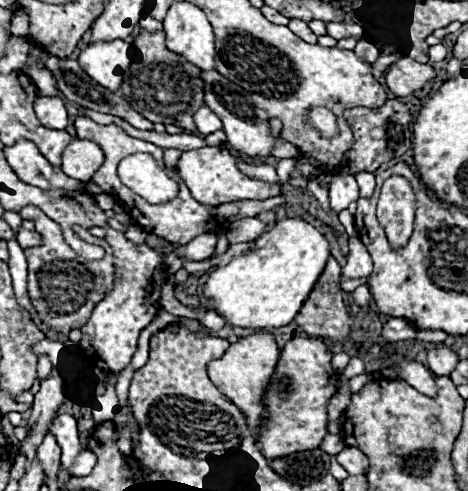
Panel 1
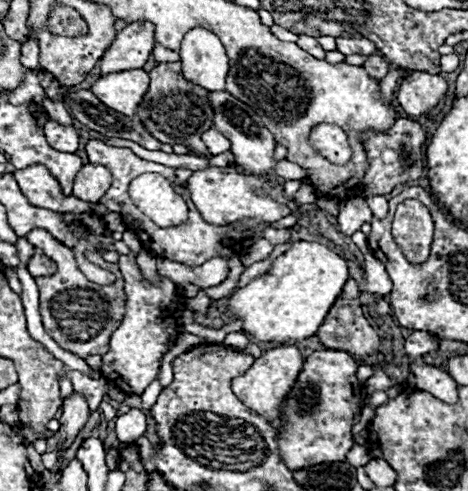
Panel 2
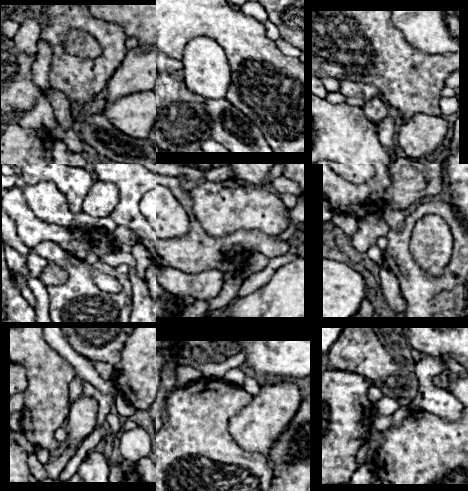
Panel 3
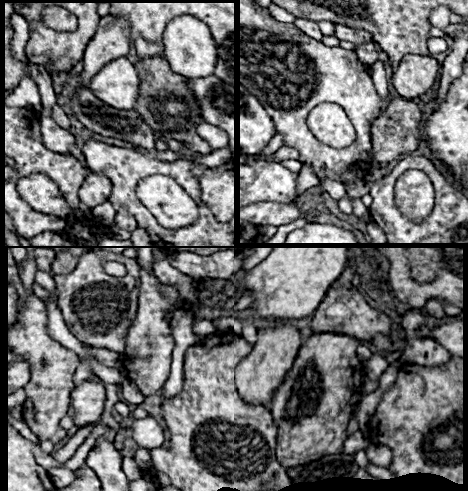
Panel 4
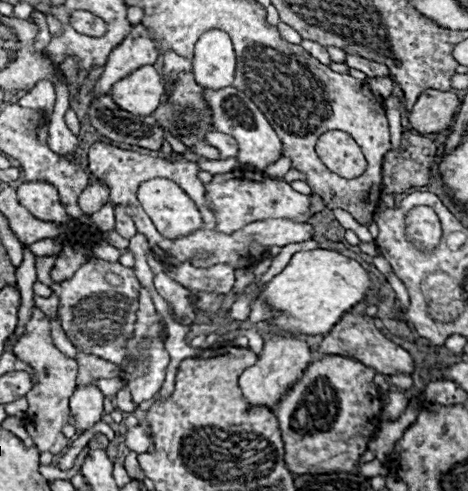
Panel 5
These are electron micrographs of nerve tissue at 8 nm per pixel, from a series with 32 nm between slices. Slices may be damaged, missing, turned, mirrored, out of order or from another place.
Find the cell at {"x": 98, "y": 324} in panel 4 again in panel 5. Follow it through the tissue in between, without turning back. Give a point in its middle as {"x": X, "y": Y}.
{"x": 99, "y": 318}

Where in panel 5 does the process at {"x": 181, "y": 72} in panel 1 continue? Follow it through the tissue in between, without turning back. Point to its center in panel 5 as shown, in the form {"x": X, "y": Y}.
{"x": 184, "y": 113}

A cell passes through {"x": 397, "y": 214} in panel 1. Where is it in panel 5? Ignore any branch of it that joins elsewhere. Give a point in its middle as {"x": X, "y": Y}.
{"x": 423, "y": 227}

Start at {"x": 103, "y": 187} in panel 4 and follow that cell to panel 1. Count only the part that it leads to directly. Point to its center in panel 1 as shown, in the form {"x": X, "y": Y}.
{"x": 81, "y": 161}

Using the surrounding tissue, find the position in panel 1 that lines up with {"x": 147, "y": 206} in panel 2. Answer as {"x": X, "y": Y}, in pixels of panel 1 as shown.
{"x": 139, "y": 186}

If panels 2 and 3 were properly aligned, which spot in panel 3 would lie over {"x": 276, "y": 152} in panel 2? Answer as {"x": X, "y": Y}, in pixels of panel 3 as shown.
{"x": 276, "y": 168}

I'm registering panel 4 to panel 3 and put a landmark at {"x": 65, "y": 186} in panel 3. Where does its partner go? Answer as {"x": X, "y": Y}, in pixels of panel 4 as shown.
{"x": 59, "y": 175}

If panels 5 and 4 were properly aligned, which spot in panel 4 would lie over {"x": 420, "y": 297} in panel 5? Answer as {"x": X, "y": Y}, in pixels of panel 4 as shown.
{"x": 402, "y": 263}

